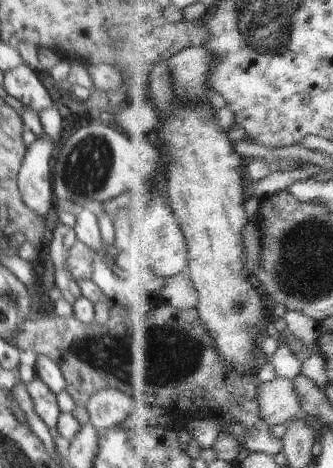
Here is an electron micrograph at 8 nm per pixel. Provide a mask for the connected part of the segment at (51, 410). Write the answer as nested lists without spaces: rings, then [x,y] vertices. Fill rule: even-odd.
[[[39,377],[26,383],[25,388],[27,388],[27,394],[31,397],[31,402],[33,402],[35,414],[37,414],[49,428],[53,428],[53,426],[57,424],[60,414],[56,394],[53,394]]]

